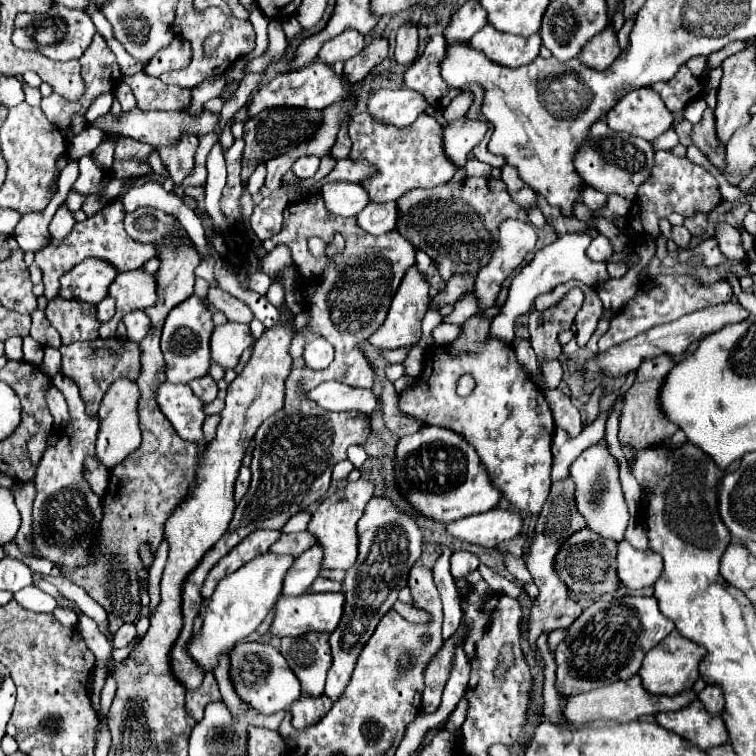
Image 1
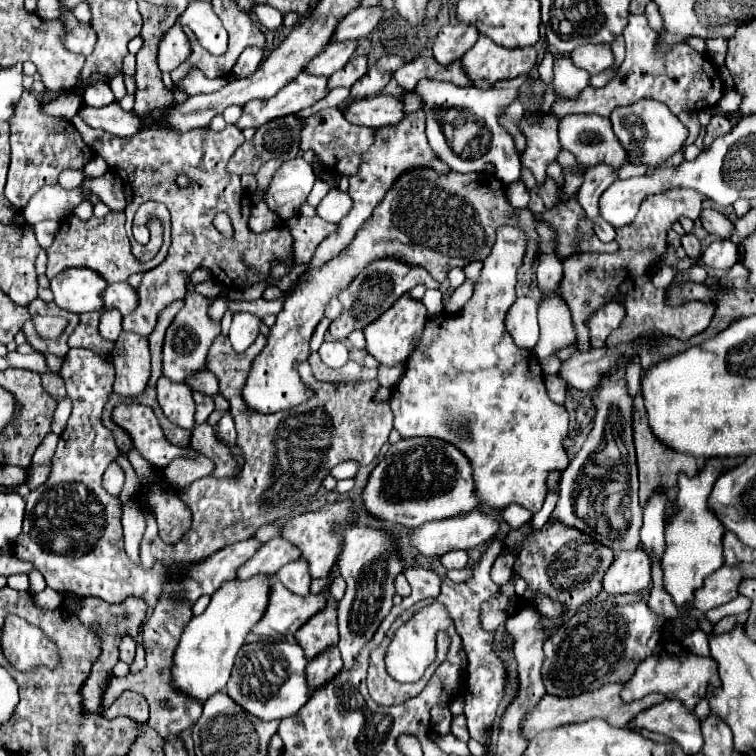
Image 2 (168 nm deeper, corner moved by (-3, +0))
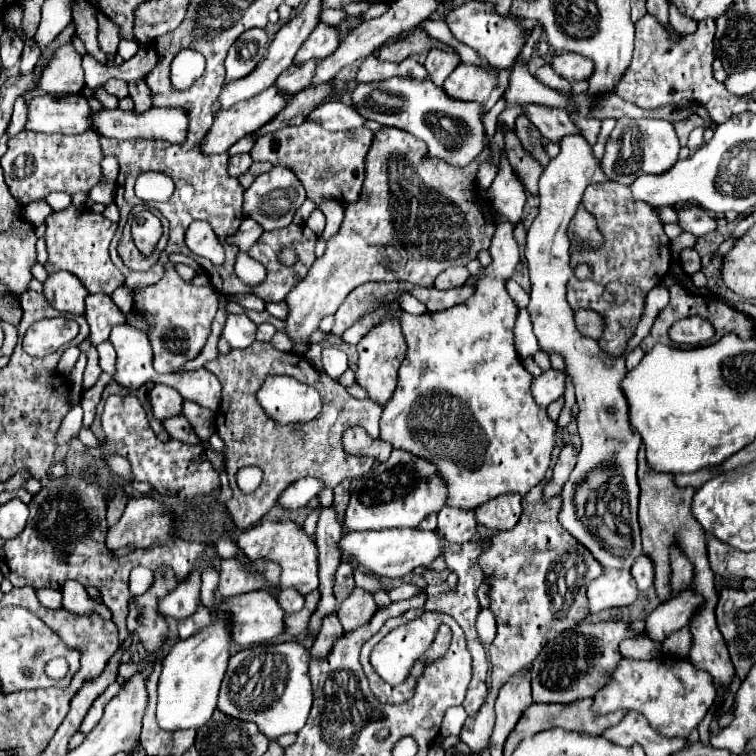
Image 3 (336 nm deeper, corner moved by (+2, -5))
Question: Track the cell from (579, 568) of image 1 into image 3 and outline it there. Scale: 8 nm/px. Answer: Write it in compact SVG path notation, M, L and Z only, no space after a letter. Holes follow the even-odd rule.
M546 481L538 483L522 497L522 515L514 529L478 539L488 541L488 549L480 553L480 569L484 583L490 587L490 609L496 617L498 635L490 645L490 695L478 713L468 717L460 733L460 739L472 753L488 747L488 737L494 729L494 701L500 687L516 673L530 669L536 655L552 637L576 627L588 615L588 583L604 573L592 553L558 523L560 497L542 501L544 485Z

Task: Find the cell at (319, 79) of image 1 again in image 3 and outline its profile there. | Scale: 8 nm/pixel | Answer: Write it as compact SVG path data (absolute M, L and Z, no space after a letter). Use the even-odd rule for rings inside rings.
M274 87L258 93L256 97L248 99L248 101L240 101L230 109L220 109L218 115L214 117L212 127L208 129L208 133L202 139L202 153L204 155L218 155L218 153L226 153L228 147L232 147L238 139L242 139L248 133L254 133L256 129L260 129L262 125L266 125L276 113L280 113L280 109L284 109L286 99L282 95L278 95L278 91Z

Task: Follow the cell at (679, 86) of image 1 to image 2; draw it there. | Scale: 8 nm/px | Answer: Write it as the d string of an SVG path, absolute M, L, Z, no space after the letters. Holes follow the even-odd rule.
M629 16L629 24L623 32L627 44L627 56L617 72L617 76L603 88L585 88L577 100L557 100L553 112L561 118L567 114L601 114L609 116L617 106L629 106L639 98L653 98L669 106L673 114L679 112L701 112L719 102L723 96L721 78L711 66L711 60L699 52L695 52L689 44L677 44L673 50L657 58L653 54L653 46L657 40L657 32L649 28L645 16Z

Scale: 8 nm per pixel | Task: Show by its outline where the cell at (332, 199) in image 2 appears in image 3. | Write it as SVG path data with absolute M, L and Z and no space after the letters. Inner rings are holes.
M314 209L314 211L312 211L312 215L310 215L310 217L308 217L308 221L306 221L306 225L308 225L316 235L320 235L320 233L322 233L324 223L326 223L326 219L324 219L324 213L322 213L320 209Z

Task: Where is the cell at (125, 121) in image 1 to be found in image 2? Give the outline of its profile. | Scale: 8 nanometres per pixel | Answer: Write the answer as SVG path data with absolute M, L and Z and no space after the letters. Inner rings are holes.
M117 102L103 106L103 108L81 106L77 116L81 116L91 128L101 128L101 130L115 134L115 136L121 136L121 138L135 136L143 130L139 116L133 110L125 112Z

